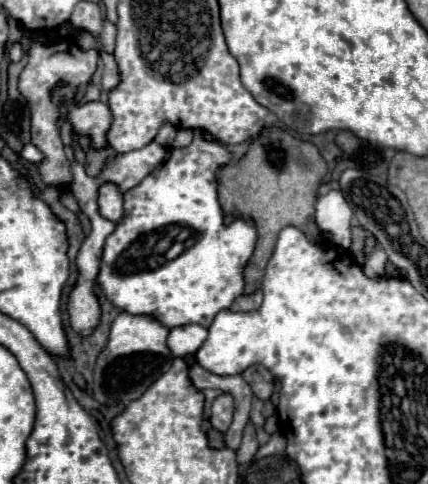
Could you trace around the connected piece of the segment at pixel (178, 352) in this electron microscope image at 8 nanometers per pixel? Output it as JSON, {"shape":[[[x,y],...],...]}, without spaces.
{"shape":[[[183,325],[175,327],[169,333],[167,345],[175,357],[187,357],[197,353],[197,349],[207,339],[207,329],[201,325]]]}

